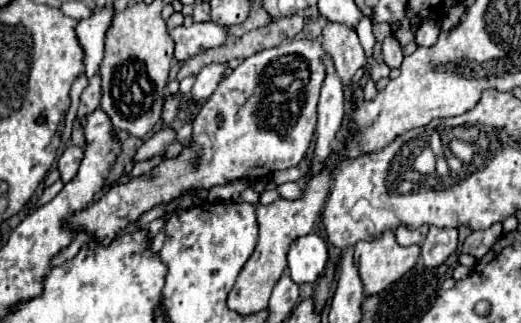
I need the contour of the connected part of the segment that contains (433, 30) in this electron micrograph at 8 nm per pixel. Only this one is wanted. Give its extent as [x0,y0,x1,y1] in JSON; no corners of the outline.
[415,22,441,48]

